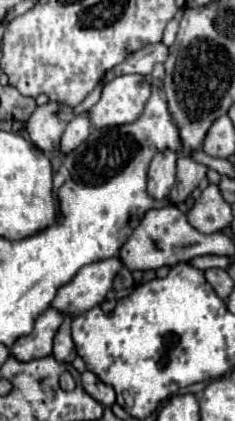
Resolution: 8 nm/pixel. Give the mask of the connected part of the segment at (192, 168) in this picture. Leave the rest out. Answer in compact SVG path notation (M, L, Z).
M181 155L177 159L177 181L169 193L171 203L173 205L183 203L193 193L193 189L199 185L199 181L205 177L205 173L207 173L205 165L199 165L191 157Z

